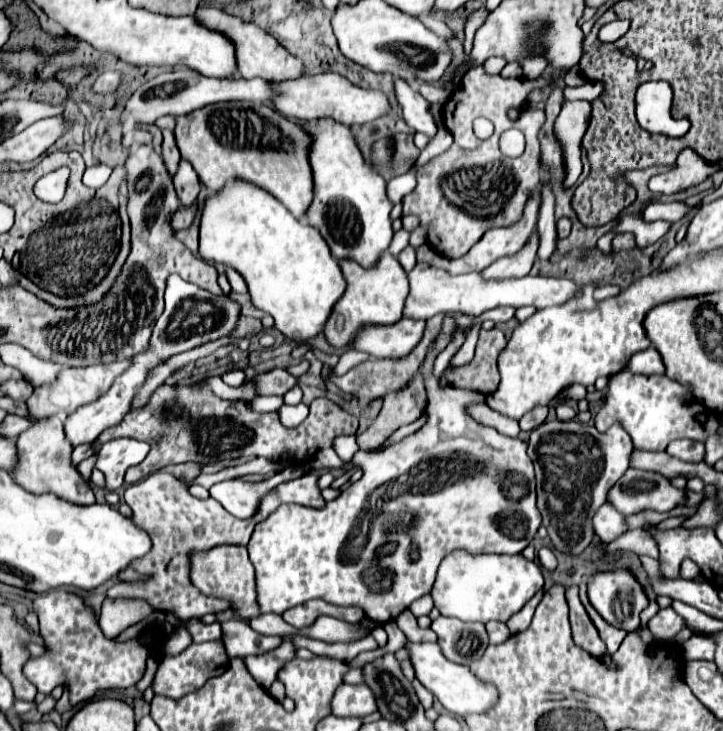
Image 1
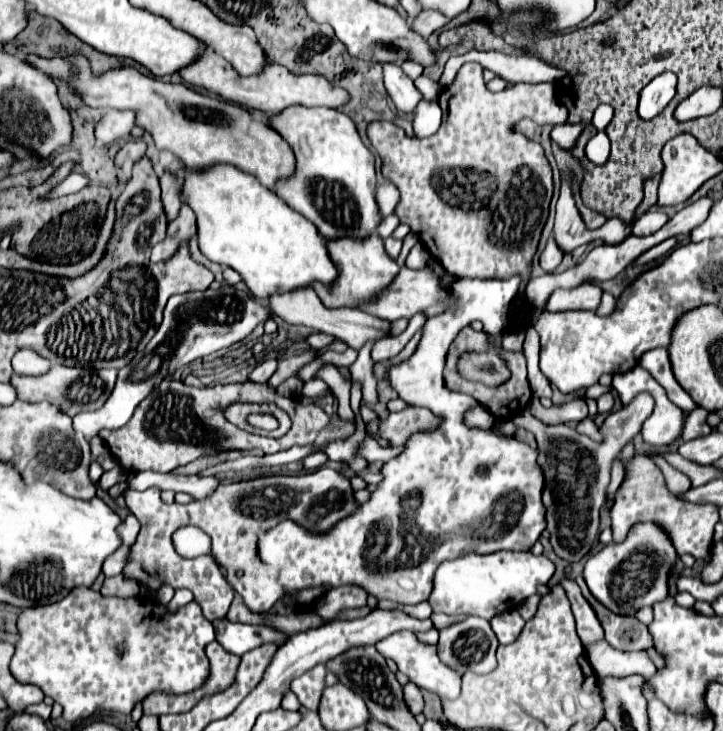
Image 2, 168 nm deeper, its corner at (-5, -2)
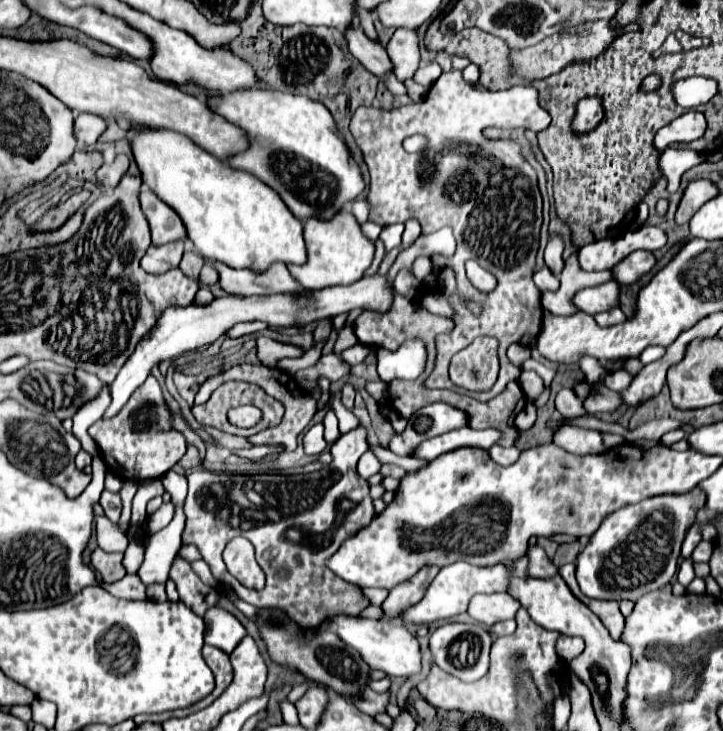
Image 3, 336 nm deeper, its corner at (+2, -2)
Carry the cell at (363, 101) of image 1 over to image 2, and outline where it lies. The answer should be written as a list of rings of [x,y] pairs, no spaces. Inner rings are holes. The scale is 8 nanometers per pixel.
[[[206,50],[202,52],[192,64],[184,66],[178,70],[180,78],[188,84],[192,84],[194,88],[204,88],[212,94],[222,96],[224,100],[230,100],[234,104],[240,104],[244,108],[252,108],[252,110],[260,110],[264,114],[272,114],[272,112],[280,112],[288,106],[294,104],[302,104],[302,106],[326,106],[326,108],[338,108],[342,104],[346,104],[348,96],[346,92],[342,92],[340,88],[334,88],[332,84],[328,84],[326,80],[322,80],[322,76],[294,76],[292,72],[288,72],[284,66],[280,64],[272,64],[266,62],[266,66],[262,68],[262,72],[252,74],[252,76],[240,76],[230,64],[226,64],[226,60],[222,60],[214,50]]]

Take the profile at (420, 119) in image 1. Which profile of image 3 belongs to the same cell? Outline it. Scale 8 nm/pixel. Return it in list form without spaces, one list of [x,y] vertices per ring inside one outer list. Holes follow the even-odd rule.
[[[355,24],[347,30],[347,42],[349,42],[349,50],[351,54],[375,76],[379,76],[381,80],[387,80],[387,74],[393,72],[393,64],[385,52],[385,48],[373,40],[369,40],[363,30]]]

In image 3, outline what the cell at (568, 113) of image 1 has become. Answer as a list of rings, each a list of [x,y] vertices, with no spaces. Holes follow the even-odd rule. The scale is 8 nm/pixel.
[[[549,236],[545,248],[545,264],[555,276],[559,276],[563,270],[563,250],[565,250],[565,242],[559,236]]]

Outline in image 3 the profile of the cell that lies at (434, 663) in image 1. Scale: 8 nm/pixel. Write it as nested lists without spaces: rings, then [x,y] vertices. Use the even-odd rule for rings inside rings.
[[[335,616],[331,620],[333,620],[331,630],[339,634],[339,638],[347,646],[355,648],[373,670],[383,670],[391,678],[393,676],[409,678],[413,674],[421,674],[421,648],[417,638],[405,626],[385,620],[359,620],[355,616]]]

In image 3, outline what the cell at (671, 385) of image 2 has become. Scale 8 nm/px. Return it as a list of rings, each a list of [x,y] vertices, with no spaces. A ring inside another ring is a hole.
[[[651,346],[651,348],[647,348],[647,350],[645,350],[645,352],[639,356],[639,360],[641,360],[643,364],[655,362],[655,360],[663,358],[663,352],[665,352],[665,348],[659,348],[659,346]]]

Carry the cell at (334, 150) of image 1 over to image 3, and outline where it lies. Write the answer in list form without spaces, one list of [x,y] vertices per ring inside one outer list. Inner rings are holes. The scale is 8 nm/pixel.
[[[267,88],[239,90],[231,96],[211,96],[207,104],[229,122],[243,128],[251,138],[251,148],[233,156],[229,166],[245,170],[271,186],[301,220],[331,220],[347,202],[353,202],[363,190],[361,168],[351,156],[343,136],[339,136],[331,112],[307,98],[283,94]]]

